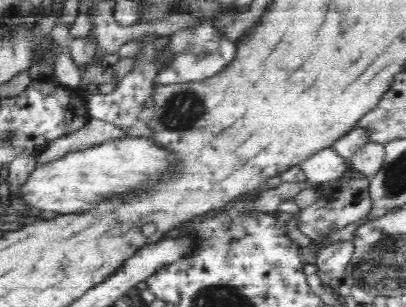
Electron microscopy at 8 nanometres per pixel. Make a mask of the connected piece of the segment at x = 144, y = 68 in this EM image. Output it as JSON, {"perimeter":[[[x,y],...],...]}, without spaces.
{"perimeter":[[[148,32],[147,34],[141,34],[140,38],[135,39],[138,41],[140,48],[135,57],[132,58],[132,63],[135,63],[133,71],[130,71],[123,79],[117,83],[116,88],[112,93],[107,95],[91,95],[85,89],[75,89],[75,93],[85,100],[85,106],[87,106],[87,113],[90,118],[100,119],[109,123],[115,124],[120,128],[133,127],[139,120],[139,113],[143,111],[145,102],[151,100],[152,94],[155,92],[152,89],[152,79],[159,71],[157,64],[153,60],[153,56],[161,52],[158,49],[157,41],[161,39],[161,35],[157,32]]]}

